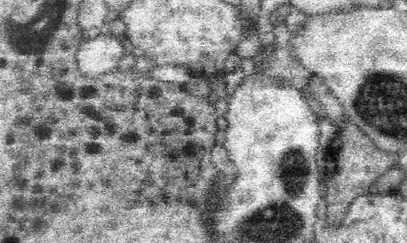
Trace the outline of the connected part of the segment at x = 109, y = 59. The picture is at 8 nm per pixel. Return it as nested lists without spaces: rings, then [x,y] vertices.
[[[102,33],[95,38],[84,41],[78,48],[78,67],[84,75],[98,76],[114,70],[120,65],[126,48],[122,37],[110,33]]]

